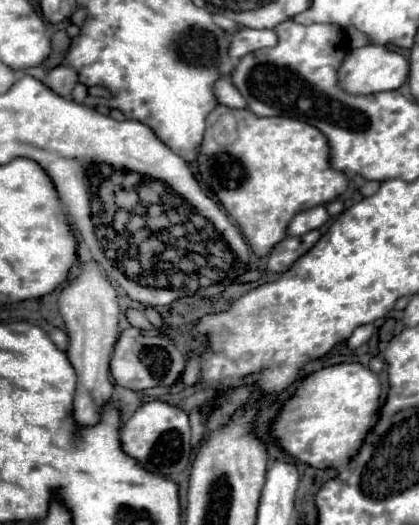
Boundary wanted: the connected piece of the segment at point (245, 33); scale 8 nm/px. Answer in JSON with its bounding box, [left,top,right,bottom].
[228,28,276,58]

